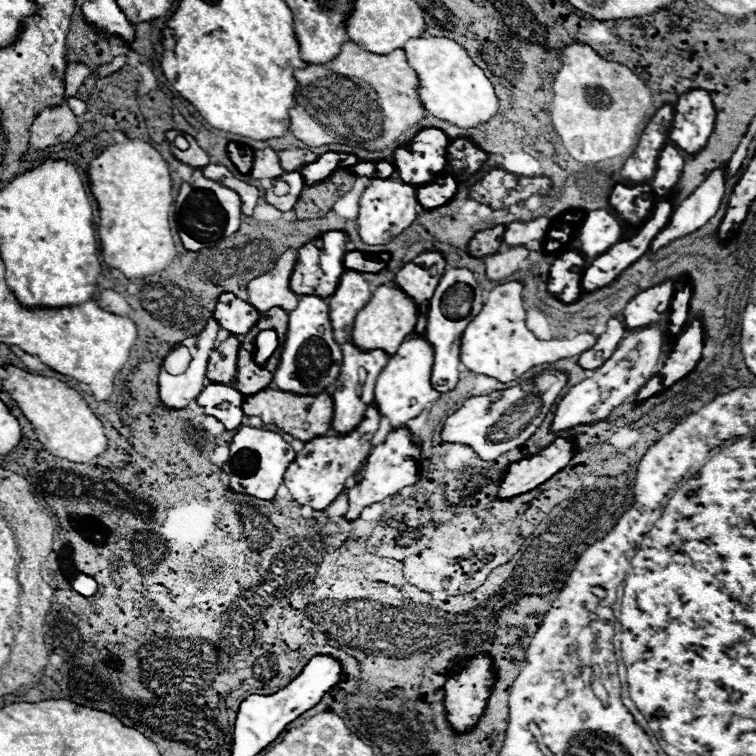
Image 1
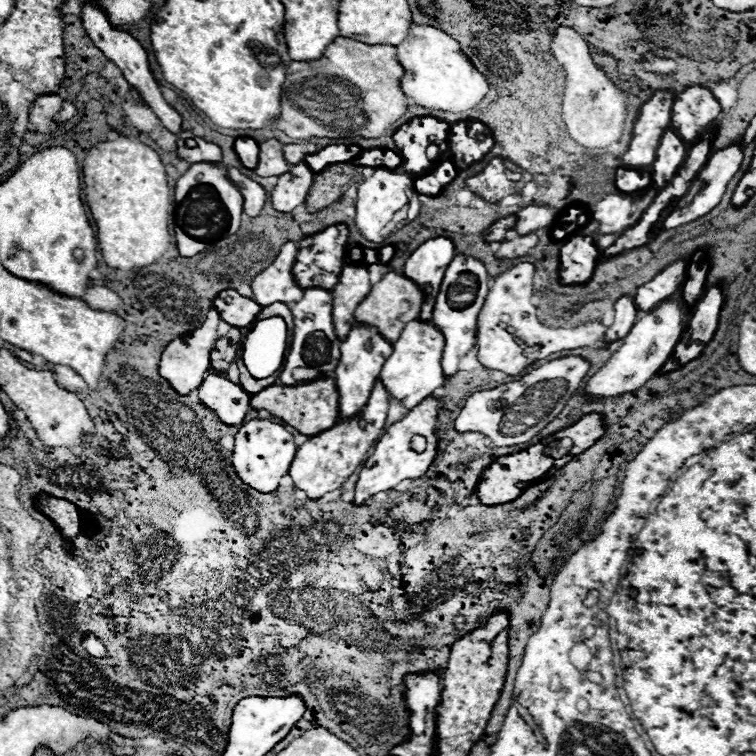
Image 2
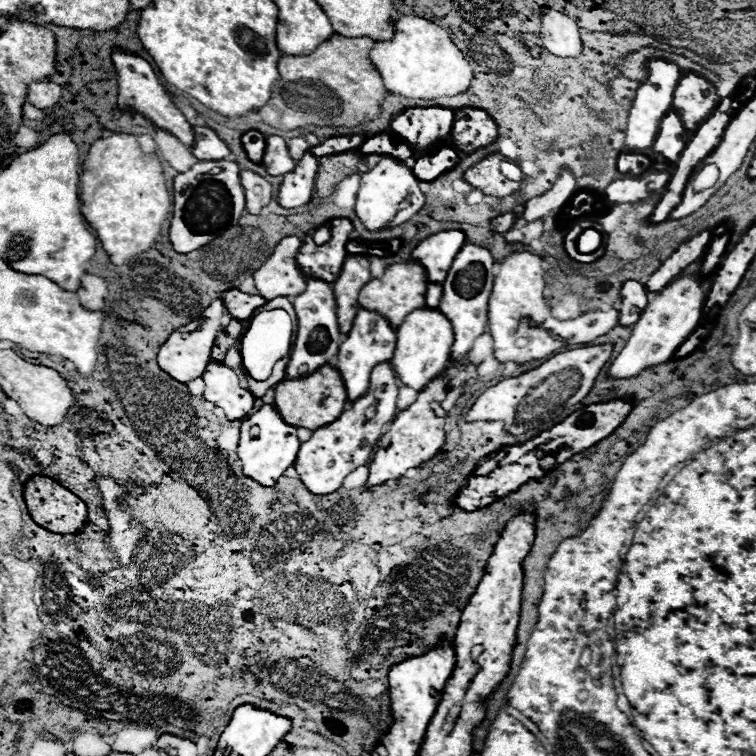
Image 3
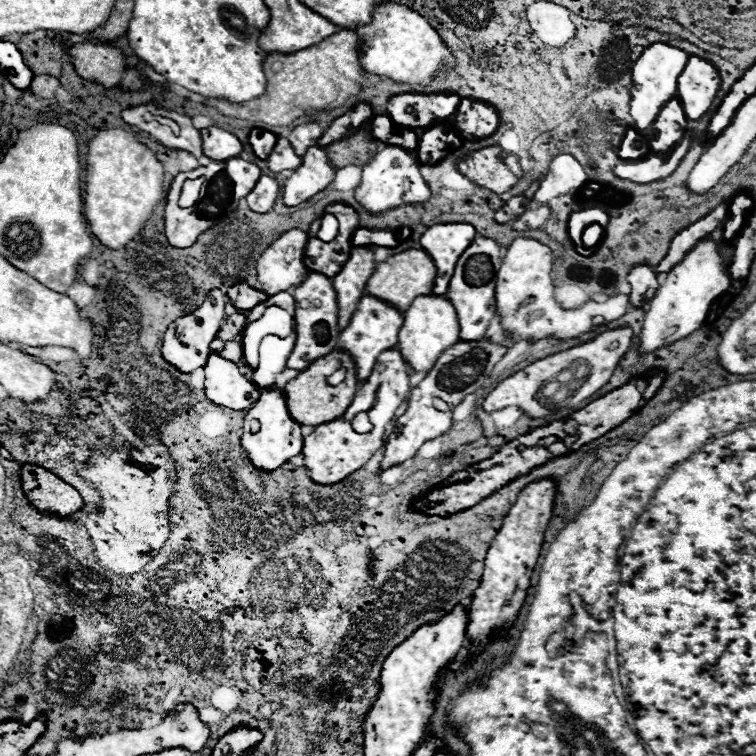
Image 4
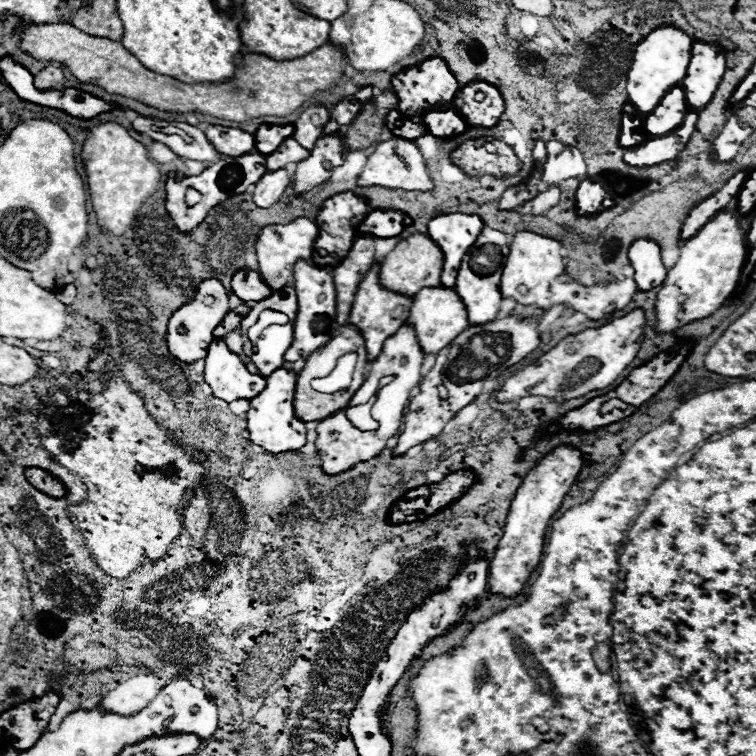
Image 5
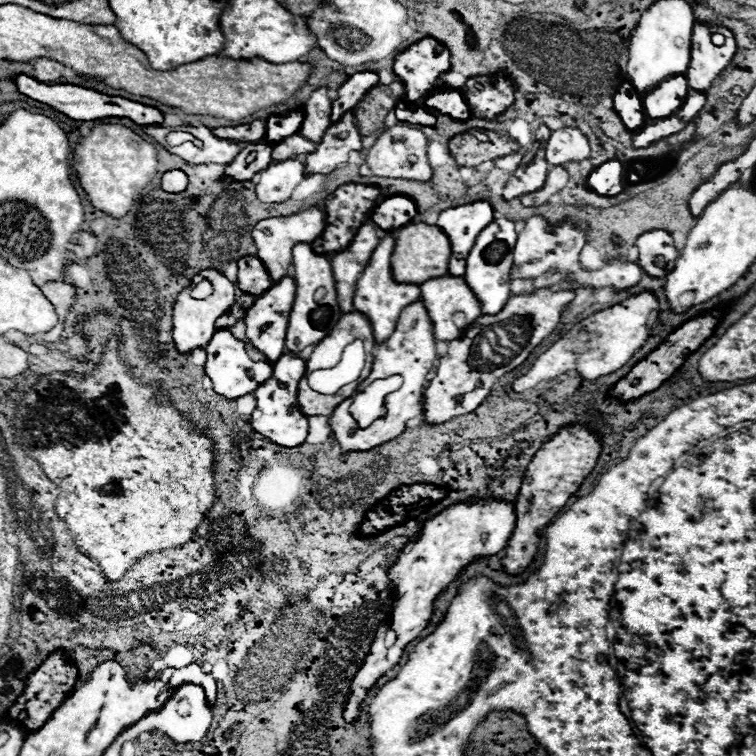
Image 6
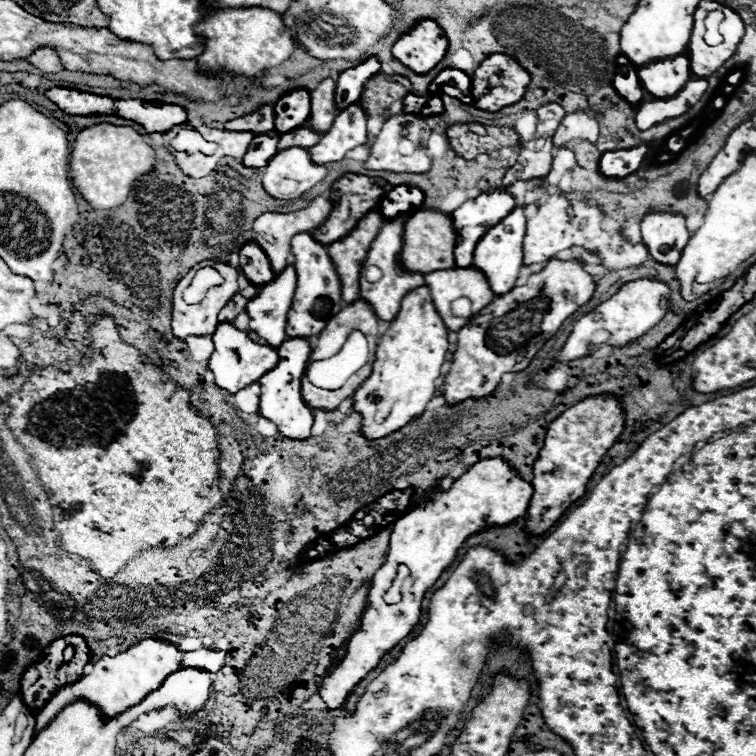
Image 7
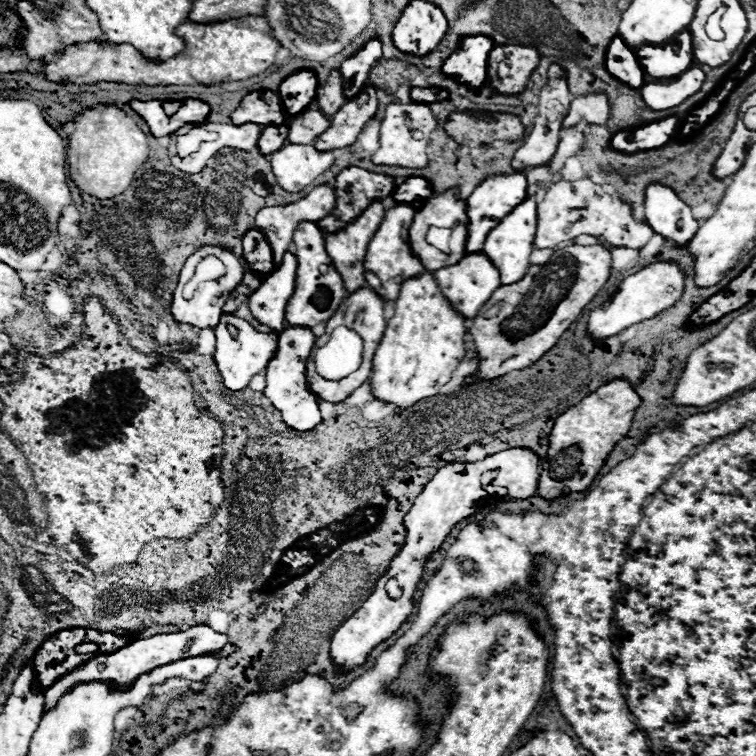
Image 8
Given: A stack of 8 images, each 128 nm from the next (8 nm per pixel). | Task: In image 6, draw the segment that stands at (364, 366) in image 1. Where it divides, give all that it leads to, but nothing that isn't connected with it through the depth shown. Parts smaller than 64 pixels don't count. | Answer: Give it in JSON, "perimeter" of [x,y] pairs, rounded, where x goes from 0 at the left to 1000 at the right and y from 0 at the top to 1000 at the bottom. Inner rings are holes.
{"perimeter":[[[511,310],[503,323],[497,325],[497,331],[492,333],[492,341],[487,347],[487,352],[481,354],[479,365],[471,373],[471,389],[468,389],[468,410],[479,413],[489,429],[492,429],[492,442],[495,442],[495,452],[505,455],[524,434],[526,418],[529,413],[550,399],[556,394],[556,381],[550,376],[526,376],[519,370],[516,362],[516,339],[521,331],[521,315],[516,310]]]}

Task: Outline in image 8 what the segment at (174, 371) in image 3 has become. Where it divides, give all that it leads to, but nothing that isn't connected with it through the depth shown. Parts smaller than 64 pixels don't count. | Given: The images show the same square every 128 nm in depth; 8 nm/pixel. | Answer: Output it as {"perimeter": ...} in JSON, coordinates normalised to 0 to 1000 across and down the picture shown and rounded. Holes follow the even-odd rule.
{"perimeter":[[[272,325],[272,328],[267,328],[265,333],[259,333],[259,336],[254,336],[254,339],[249,341],[249,370],[254,368],[254,360],[257,360],[259,349],[262,349],[270,339],[278,339],[278,336],[280,336],[280,339],[288,339],[288,341],[296,347],[299,362],[296,362],[294,368],[288,368],[288,370],[267,373],[267,376],[262,378],[262,384],[257,386],[257,394],[254,394],[254,397],[243,397],[243,394],[241,394],[243,362],[246,362],[246,349],[243,349],[243,354],[241,354],[241,360],[238,360],[235,381],[233,381],[233,386],[230,386],[230,397],[228,397],[228,418],[230,418],[230,423],[238,426],[238,429],[251,429],[251,431],[259,431],[259,434],[283,434],[283,431],[288,429],[291,418],[294,418],[294,405],[299,402],[302,392],[304,392],[307,384],[317,376],[317,370],[320,370],[320,365],[323,365],[323,352],[317,349],[317,344],[315,344],[307,333],[294,331],[294,328],[286,328],[286,325]]]}

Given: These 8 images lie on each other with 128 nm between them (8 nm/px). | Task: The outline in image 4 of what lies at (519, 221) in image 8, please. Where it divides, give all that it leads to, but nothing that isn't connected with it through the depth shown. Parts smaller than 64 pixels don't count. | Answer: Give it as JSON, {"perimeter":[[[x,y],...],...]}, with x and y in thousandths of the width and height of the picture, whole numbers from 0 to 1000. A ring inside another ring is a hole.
{"perimeter":[[[627,315],[627,320],[611,333],[611,339],[606,341],[603,352],[601,352],[601,362],[595,368],[593,376],[593,386],[590,394],[598,399],[598,405],[603,407],[606,415],[606,429],[608,429],[608,450],[619,452],[619,450],[635,450],[648,429],[648,423],[656,415],[656,399],[653,399],[653,378],[656,378],[656,347],[659,339],[651,336],[640,336],[638,331],[651,331],[651,333],[661,333],[661,341],[667,336],[667,331],[646,315]]]}

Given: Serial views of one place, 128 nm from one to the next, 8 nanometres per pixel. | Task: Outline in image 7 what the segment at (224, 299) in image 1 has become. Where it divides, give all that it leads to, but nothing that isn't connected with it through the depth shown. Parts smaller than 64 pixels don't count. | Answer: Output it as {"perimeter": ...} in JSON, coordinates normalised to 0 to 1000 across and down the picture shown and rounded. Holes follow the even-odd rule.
{"perimeter":[[[325,323],[317,331],[317,357],[323,360],[323,365],[331,370],[331,376],[336,378],[349,378],[354,373],[362,370],[362,360],[357,354],[357,344],[354,339],[347,333],[347,328],[341,323]]]}

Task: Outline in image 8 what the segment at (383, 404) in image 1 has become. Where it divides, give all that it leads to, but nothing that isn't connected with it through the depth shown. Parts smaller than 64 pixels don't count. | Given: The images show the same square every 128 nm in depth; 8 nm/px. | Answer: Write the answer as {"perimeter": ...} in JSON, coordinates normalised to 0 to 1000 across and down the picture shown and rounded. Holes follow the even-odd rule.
{"perimeter":[[[638,333],[624,336],[624,339],[614,339],[601,352],[590,352],[590,354],[577,357],[574,370],[582,378],[582,386],[598,402],[598,407],[603,413],[608,413],[614,421],[627,421],[632,415],[632,410],[638,407],[638,402],[643,402],[646,394],[651,392],[651,386],[661,378],[659,357],[651,352],[651,347]]]}

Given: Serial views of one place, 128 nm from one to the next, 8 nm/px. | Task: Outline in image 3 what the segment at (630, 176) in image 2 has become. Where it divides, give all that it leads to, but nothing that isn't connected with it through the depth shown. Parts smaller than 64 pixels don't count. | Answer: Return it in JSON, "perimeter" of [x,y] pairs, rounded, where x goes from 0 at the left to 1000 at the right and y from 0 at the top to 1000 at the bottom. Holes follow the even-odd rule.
{"perimeter":[[[820,204],[817,228],[823,230],[849,230],[860,222],[860,209],[852,204]]]}

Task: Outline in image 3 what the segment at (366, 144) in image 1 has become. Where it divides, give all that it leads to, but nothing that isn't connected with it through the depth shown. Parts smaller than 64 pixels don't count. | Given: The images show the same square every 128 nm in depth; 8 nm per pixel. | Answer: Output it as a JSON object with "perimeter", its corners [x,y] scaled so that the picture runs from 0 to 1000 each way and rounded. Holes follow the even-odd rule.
{"perimeter":[[[442,45],[410,74],[373,74],[368,82],[370,106],[360,116],[357,135],[344,143],[341,151],[352,164],[370,172],[392,172],[410,164],[468,169],[497,159],[513,122],[503,95],[489,79],[492,63],[492,50],[458,50]]]}

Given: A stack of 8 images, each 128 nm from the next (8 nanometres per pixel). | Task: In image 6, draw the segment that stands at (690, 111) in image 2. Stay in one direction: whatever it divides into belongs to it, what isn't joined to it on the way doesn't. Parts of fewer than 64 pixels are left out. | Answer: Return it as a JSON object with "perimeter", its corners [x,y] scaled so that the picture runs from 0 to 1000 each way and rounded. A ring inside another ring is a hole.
{"perimeter":[[[921,32],[915,45],[915,69],[913,69],[913,87],[907,93],[910,114],[921,122],[934,122],[944,103],[960,90],[974,66],[974,56],[966,40],[958,42],[960,56],[958,61],[942,58],[942,42],[934,34]]]}

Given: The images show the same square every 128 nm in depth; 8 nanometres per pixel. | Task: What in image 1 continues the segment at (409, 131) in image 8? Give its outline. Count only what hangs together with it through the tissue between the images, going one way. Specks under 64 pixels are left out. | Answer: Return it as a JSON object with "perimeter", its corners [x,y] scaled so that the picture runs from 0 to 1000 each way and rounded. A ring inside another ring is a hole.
{"perimeter":[[[526,235],[513,238],[492,238],[489,246],[479,254],[476,262],[476,278],[474,278],[474,310],[481,323],[503,325],[511,323],[516,315],[534,307],[548,291],[550,291],[550,249],[542,243],[534,243]]]}

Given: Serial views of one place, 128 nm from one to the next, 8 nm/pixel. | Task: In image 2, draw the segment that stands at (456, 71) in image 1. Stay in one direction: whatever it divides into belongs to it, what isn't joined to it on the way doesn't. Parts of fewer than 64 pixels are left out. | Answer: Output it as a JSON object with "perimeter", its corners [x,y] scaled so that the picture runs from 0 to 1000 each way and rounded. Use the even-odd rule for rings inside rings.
{"perimeter":[[[548,32],[540,50],[526,58],[526,79],[537,95],[529,108],[534,124],[553,140],[585,148],[614,148],[635,138],[646,122],[643,103],[622,85],[608,58],[579,37]]]}

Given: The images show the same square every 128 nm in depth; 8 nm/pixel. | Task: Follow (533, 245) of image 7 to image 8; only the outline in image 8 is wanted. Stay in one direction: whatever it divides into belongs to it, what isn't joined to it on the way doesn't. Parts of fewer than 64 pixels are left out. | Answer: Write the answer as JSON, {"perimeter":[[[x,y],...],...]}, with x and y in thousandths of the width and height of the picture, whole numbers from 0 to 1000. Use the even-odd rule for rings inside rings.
{"perimeter":[[[738,238],[725,246],[720,265],[712,270],[712,299],[706,312],[706,328],[733,328],[735,323],[754,320],[767,310],[778,312],[796,312],[807,325],[828,325],[847,331],[857,323],[862,315],[862,302],[854,294],[841,294],[833,283],[833,272],[823,270],[820,265],[810,265],[802,254],[796,254],[794,243],[786,243],[780,238],[762,238],[749,241]]]}

